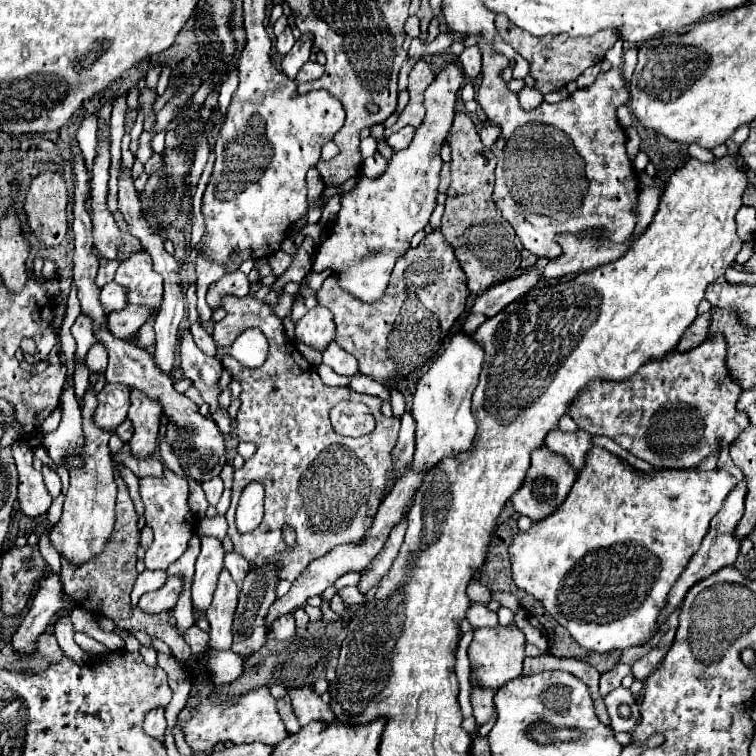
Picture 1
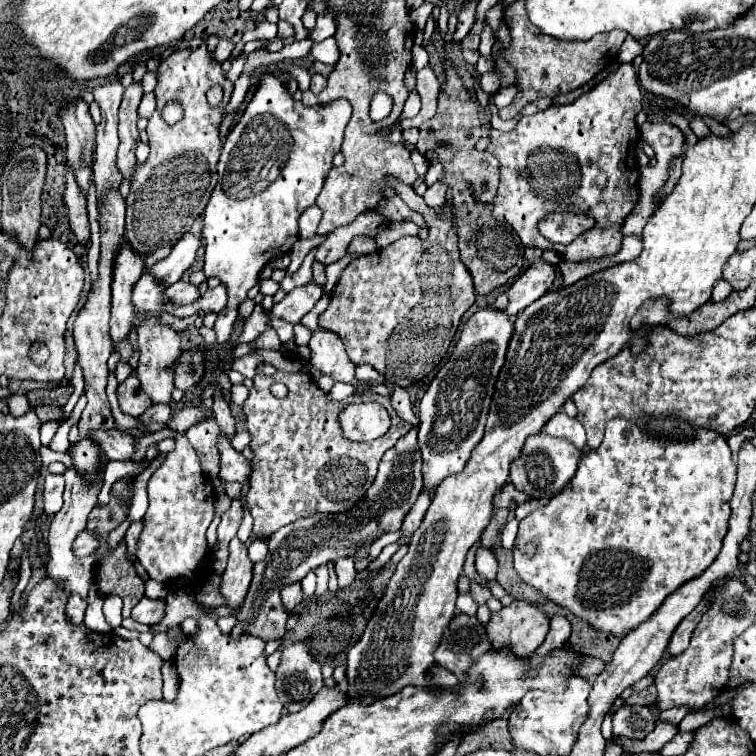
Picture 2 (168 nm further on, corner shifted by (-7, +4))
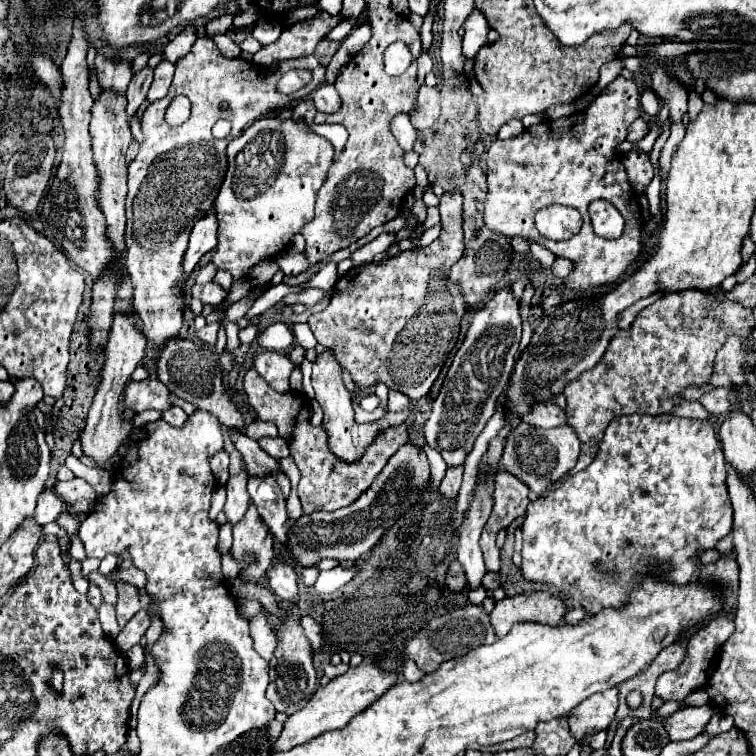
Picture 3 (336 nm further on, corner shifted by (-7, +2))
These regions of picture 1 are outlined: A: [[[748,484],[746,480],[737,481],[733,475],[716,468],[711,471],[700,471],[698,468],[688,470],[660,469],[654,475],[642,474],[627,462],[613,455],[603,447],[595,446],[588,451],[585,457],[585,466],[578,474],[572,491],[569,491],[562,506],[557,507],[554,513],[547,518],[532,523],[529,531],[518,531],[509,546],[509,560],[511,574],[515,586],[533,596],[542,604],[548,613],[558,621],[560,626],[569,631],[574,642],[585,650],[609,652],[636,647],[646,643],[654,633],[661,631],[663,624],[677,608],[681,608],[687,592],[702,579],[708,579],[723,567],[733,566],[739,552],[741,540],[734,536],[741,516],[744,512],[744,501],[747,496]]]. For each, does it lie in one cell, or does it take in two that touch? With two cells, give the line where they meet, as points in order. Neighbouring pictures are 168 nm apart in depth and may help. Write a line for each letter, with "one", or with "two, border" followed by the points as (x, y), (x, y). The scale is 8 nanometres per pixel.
A: two, border (738, 482), (710, 519), (700, 545), (670, 587), (654, 632)

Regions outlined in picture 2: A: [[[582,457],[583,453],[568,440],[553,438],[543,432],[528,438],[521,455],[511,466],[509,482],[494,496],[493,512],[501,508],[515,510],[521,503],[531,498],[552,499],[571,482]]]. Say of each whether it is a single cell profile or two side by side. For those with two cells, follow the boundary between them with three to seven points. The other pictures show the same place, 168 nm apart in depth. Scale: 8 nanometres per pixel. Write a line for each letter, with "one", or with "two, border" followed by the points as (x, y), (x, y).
A: two, border (509, 481), (515, 488), (522, 490), (530, 498)

